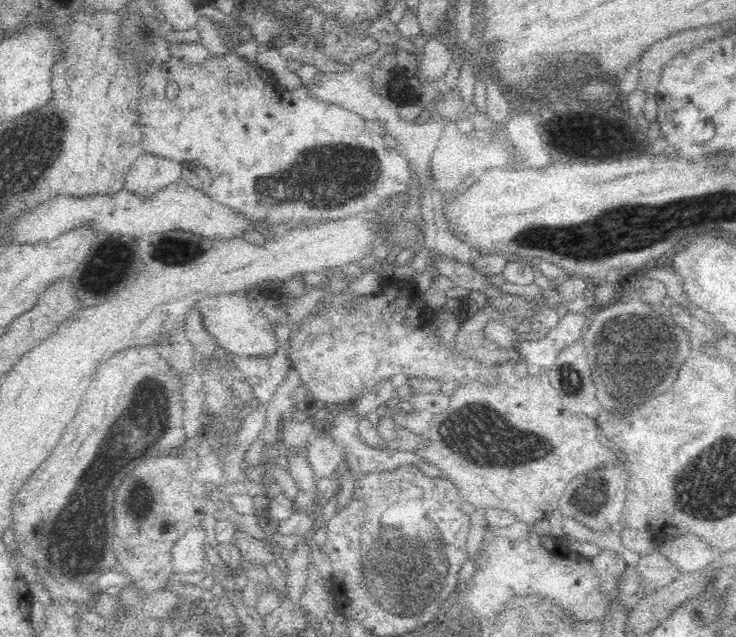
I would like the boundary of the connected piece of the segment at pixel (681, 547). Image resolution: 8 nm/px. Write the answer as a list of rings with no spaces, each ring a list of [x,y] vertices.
[[[686,536],[686,538],[676,538],[674,542],[662,544],[658,546],[658,550],[670,560],[674,562],[680,572],[692,574],[698,572],[702,568],[706,568],[710,562],[716,560],[718,554],[714,554],[708,545],[700,542],[694,536]]]

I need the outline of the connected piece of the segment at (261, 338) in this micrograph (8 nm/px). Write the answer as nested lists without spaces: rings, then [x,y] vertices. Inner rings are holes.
[[[228,294],[228,296],[214,296],[200,300],[196,304],[200,308],[202,321],[206,326],[206,331],[219,342],[224,351],[238,356],[261,356],[268,358],[272,356],[280,345],[276,342],[276,332],[272,328],[272,322],[260,310],[254,302],[238,296],[238,294]]]

